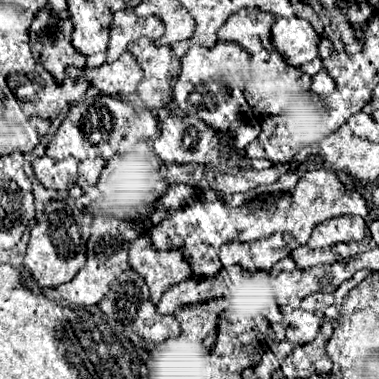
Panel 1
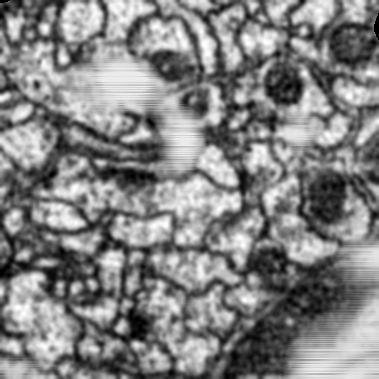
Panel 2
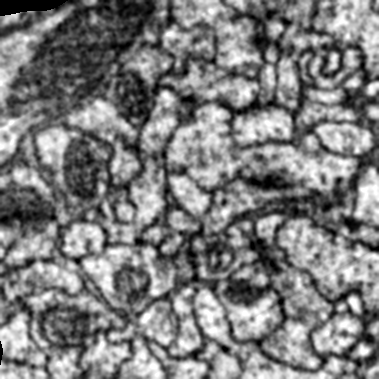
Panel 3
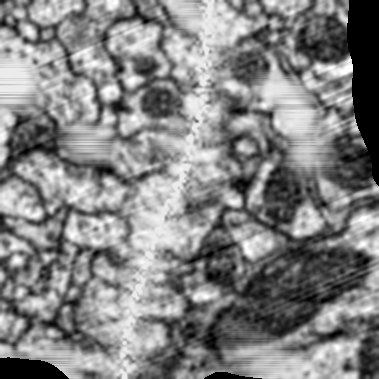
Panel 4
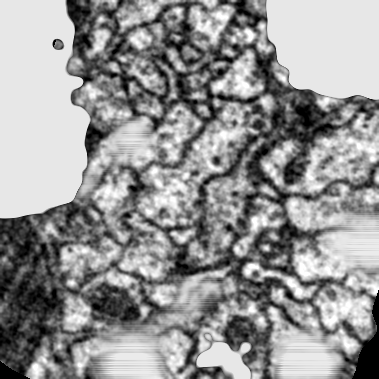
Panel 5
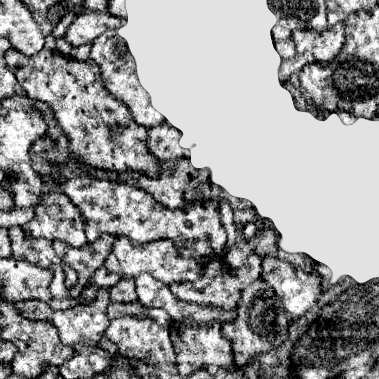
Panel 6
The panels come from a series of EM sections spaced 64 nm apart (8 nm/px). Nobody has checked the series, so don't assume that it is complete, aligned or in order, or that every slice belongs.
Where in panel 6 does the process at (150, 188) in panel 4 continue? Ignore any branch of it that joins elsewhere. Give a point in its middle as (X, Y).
(111, 209)

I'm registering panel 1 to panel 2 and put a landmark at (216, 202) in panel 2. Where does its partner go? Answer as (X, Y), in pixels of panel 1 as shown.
(176, 236)

